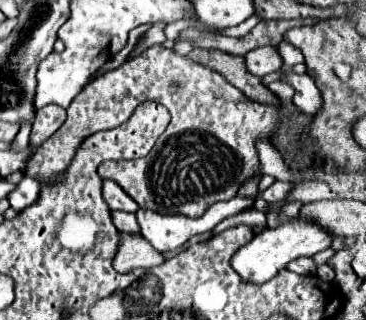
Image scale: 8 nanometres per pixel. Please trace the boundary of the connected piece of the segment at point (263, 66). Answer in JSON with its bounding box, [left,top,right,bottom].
[245,47,283,77]

